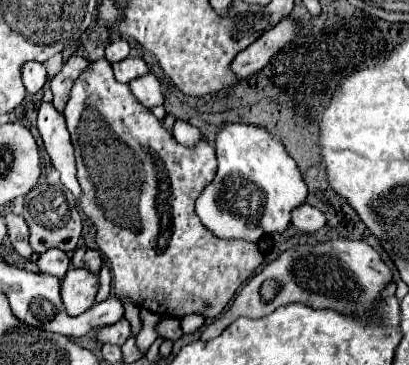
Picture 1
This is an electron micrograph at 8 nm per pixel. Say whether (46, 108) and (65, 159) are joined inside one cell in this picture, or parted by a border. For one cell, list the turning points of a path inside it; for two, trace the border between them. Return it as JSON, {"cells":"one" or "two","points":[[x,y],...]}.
{"cells":"one","points":[[60,133]]}

